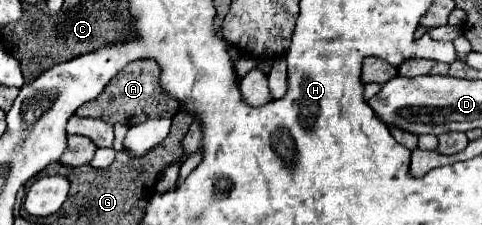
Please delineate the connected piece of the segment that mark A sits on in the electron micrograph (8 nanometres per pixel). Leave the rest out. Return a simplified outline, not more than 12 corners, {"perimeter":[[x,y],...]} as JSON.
{"perimeter":[[154,60],[126,64],[78,116],[136,126],[174,118]]}

